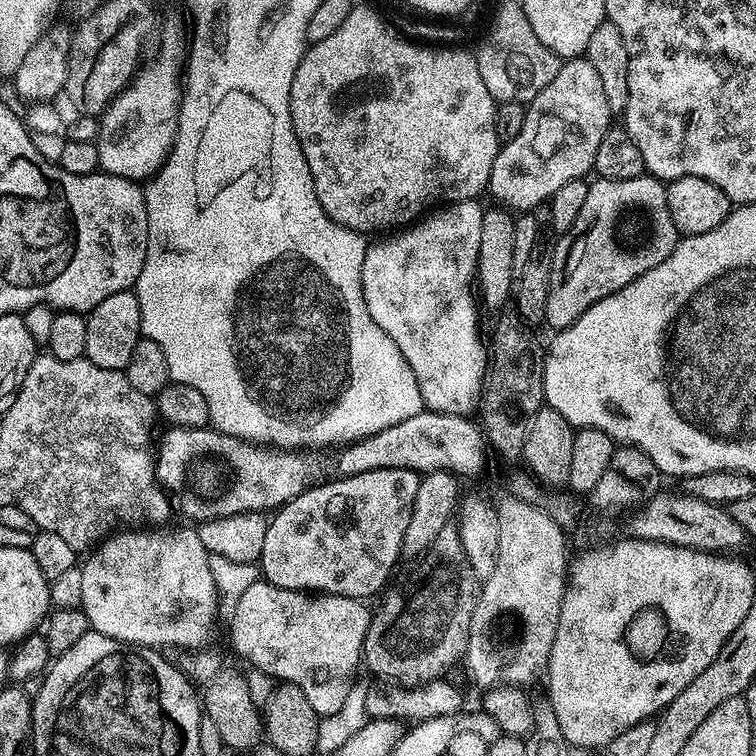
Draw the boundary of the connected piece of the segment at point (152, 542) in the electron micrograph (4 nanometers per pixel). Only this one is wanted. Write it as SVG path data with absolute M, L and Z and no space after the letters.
M156 526L151 530L120 530L115 534L103 539L99 544L95 545L87 553L88 561L83 561L82 564L82 598L79 607L83 608L86 618L88 619L89 629L98 634L102 634L106 638L114 638L115 640L121 640L123 644L139 644L141 648L155 648L157 650L168 650L164 648L188 648L186 650L200 650L203 649L204 643L212 636L212 627L216 624L216 616L218 617L218 593L216 590L214 577L210 572L210 556L206 550L206 546L202 546L202 538L200 537L199 531L195 527L192 528L168 528L169 526Z

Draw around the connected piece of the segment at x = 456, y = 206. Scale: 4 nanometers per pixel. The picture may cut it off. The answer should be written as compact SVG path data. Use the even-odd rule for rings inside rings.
M457 200L454 204L437 207L435 211L425 215L419 222L413 223L395 234L373 239L376 241L371 241L368 244L362 262L362 294L366 298L366 310L370 310L370 318L374 318L374 322L378 322L378 326L382 326L382 330L386 330L386 334L390 334L390 338L394 338L394 346L398 346L398 350L402 350L402 358L406 358L406 362L410 362L410 370L418 382L418 390L424 399L424 407L430 412L445 412L455 416L475 413L480 402L480 385L488 370L490 352L485 341L484 344L480 341L480 332L476 329L476 314L473 308L474 302L476 303L474 281L476 279L476 263L478 262L478 246L482 242L482 218L485 214L485 209L479 208L478 205L476 200Z

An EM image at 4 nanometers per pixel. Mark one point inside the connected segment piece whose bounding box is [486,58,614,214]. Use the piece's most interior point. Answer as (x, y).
(564, 123)

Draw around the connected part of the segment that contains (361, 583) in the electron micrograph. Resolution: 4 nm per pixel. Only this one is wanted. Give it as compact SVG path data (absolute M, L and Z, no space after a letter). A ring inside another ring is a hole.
M379 468L366 474L332 478L329 484L320 482L309 487L301 496L282 505L269 519L266 542L258 561L263 579L286 590L349 596L355 600L383 593L393 579L392 567L402 560L404 535L410 526L420 477L421 473L412 472L409 468Z

